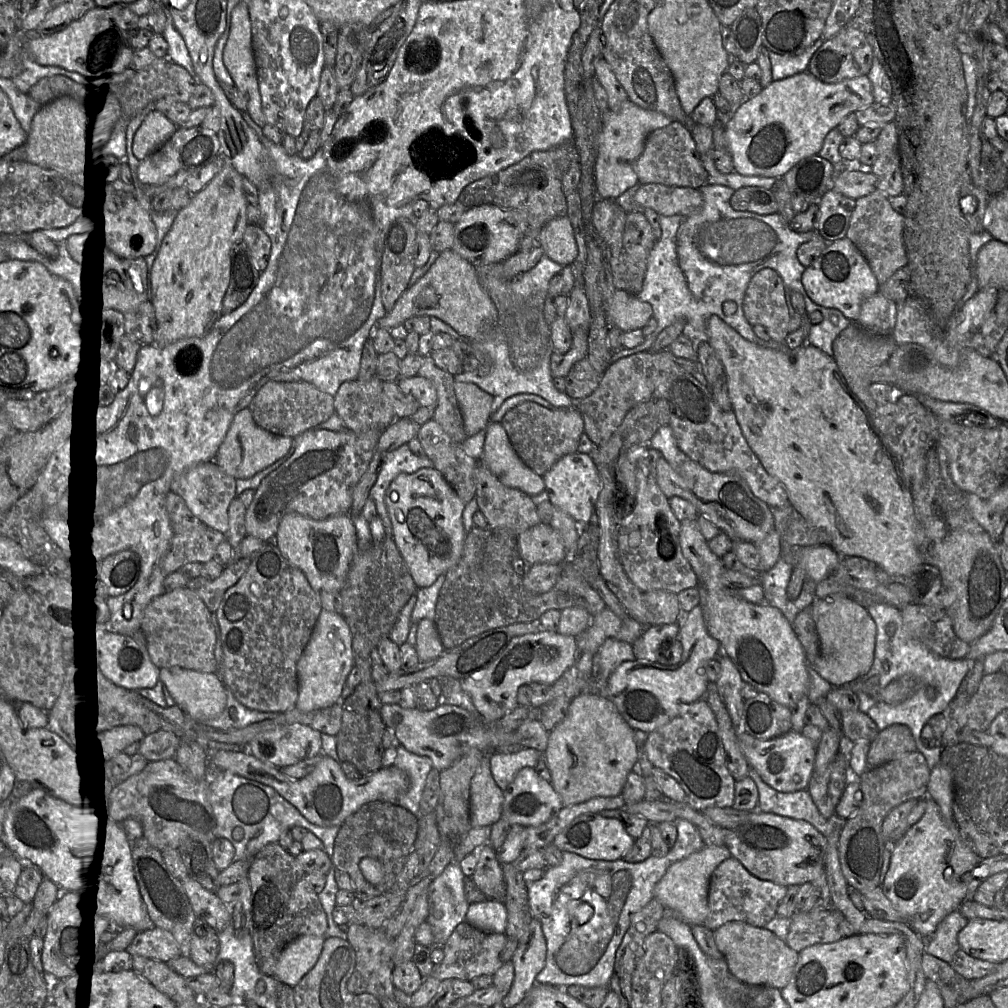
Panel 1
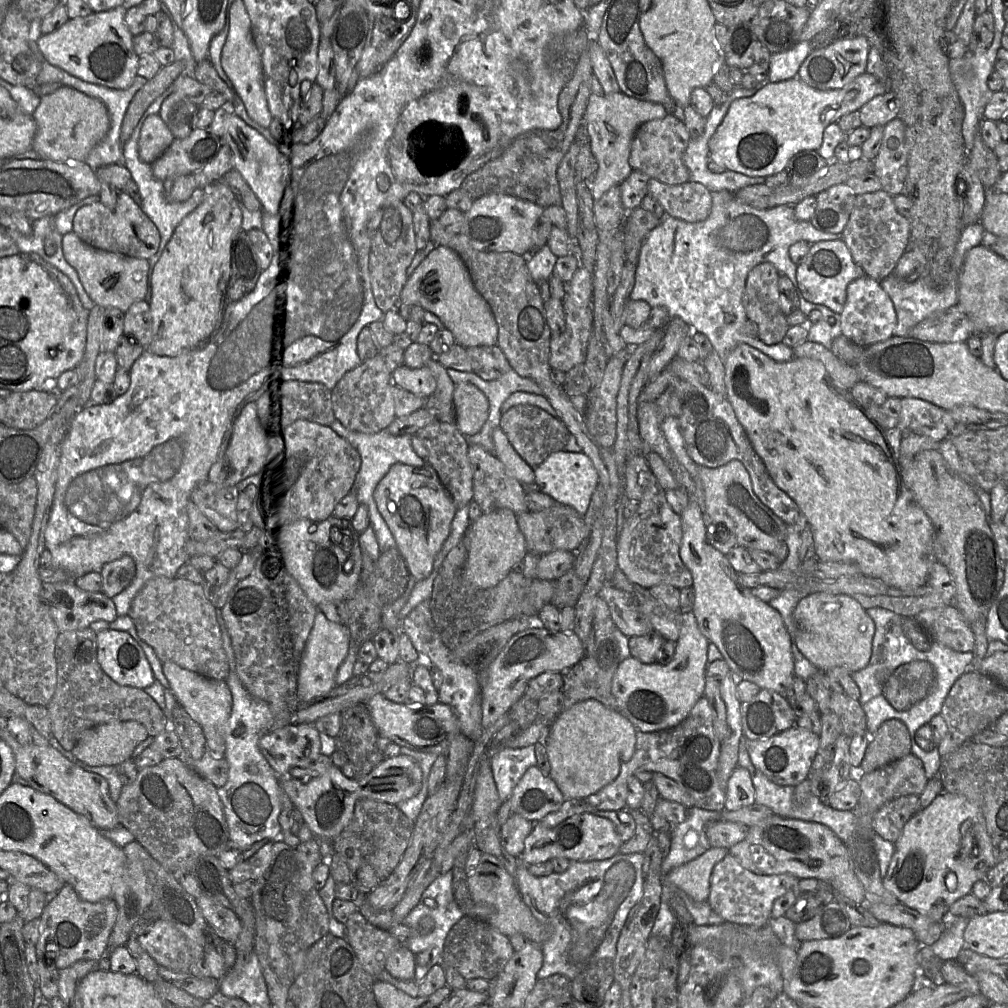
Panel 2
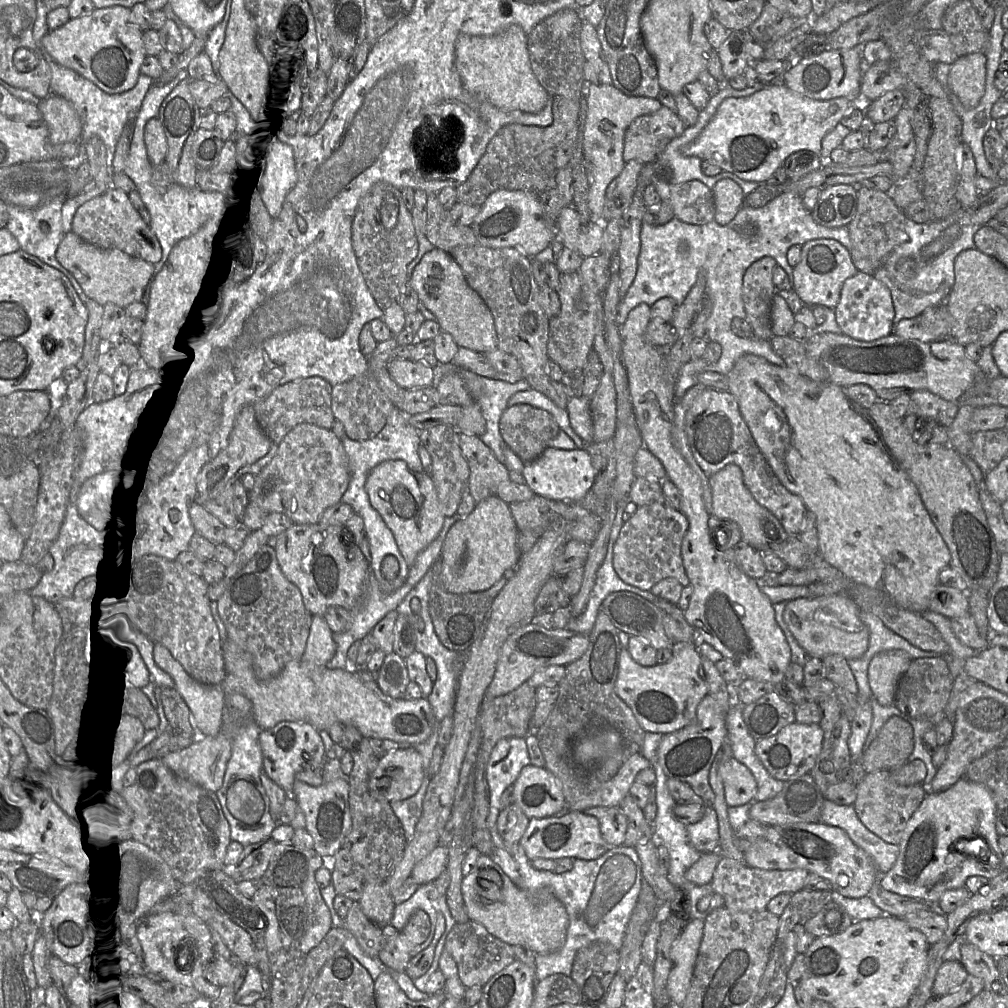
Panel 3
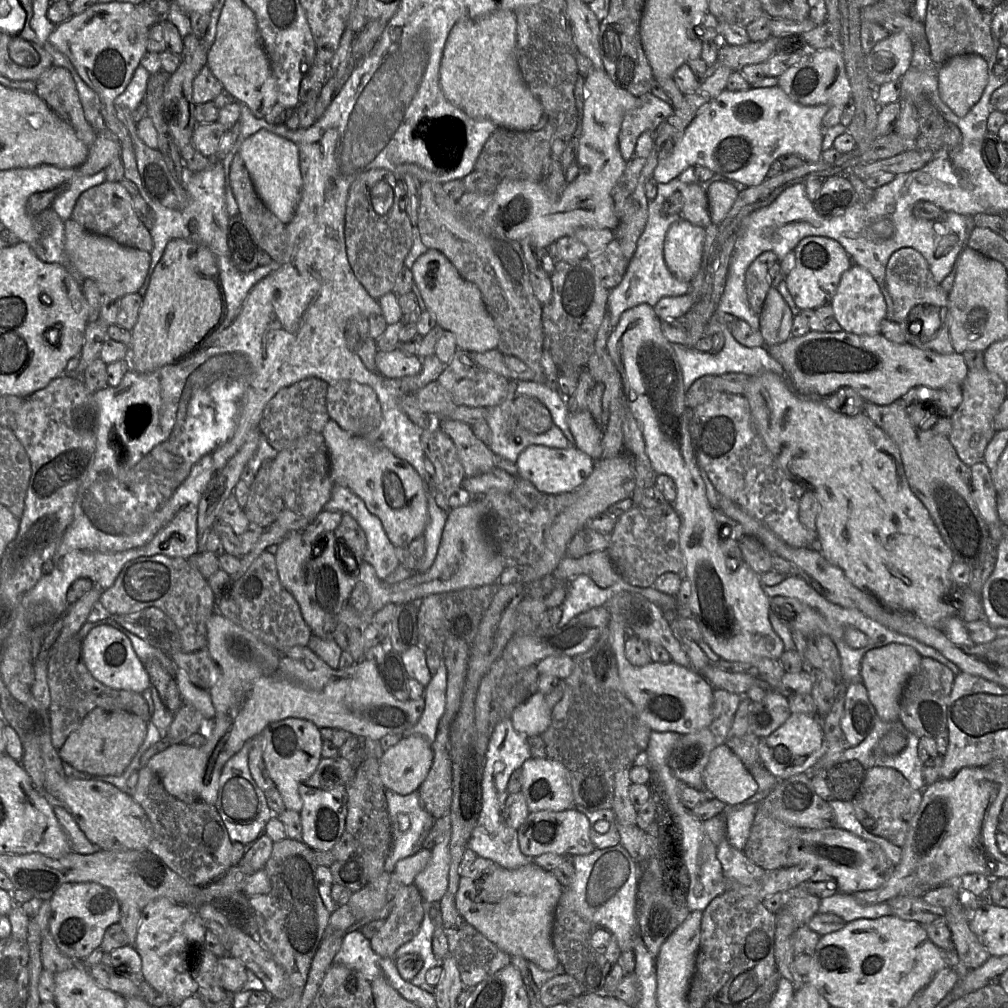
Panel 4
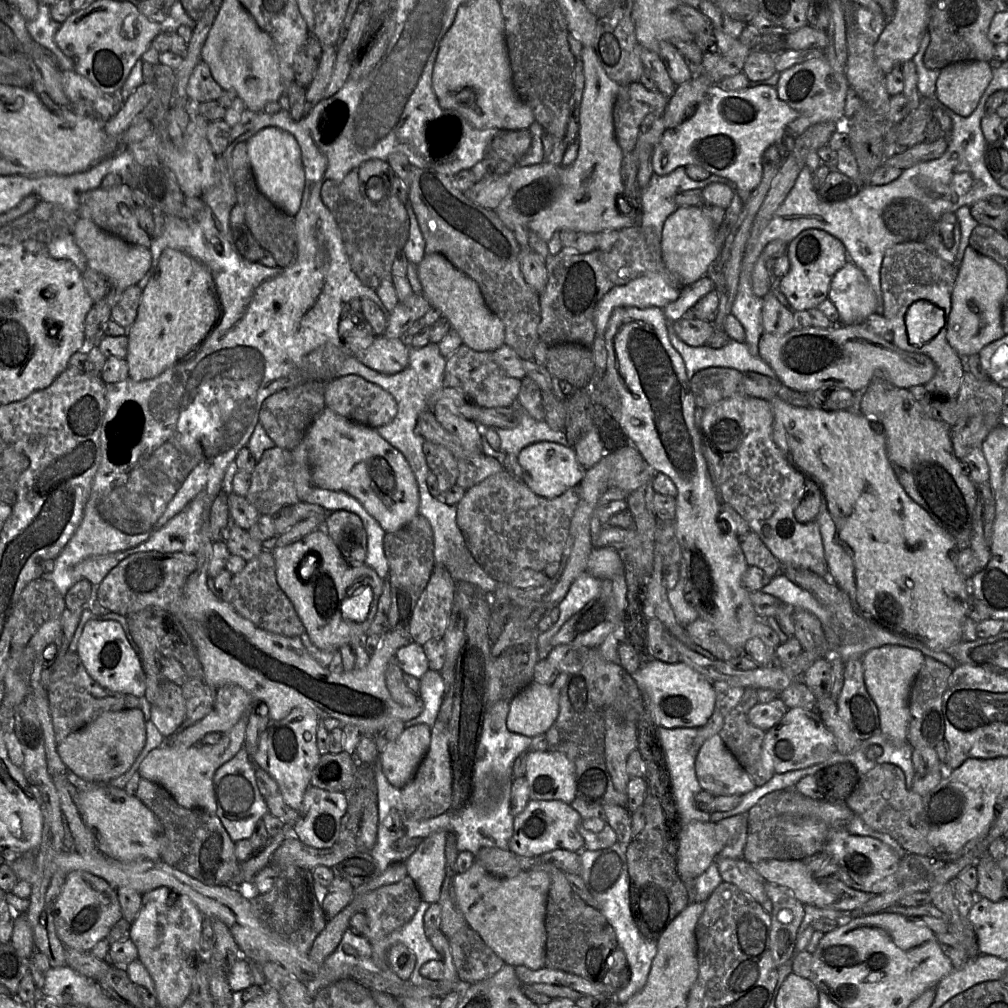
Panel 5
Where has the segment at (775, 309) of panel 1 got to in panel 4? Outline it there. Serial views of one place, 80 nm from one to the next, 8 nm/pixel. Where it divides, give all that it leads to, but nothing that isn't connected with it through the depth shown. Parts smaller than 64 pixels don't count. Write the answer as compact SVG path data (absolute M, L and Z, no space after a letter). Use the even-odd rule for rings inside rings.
M772 251L760 254L746 272L746 292L751 309L761 314L765 299L771 287L769 268L777 262L777 256Z

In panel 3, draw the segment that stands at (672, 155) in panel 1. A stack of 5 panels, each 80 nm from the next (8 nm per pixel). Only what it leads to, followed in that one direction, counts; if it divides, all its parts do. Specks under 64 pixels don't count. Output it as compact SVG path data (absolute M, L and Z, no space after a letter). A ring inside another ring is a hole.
M663 106L653 114L636 118L627 128L624 139L623 158L627 163L636 160L642 164L654 163L666 146L685 131L685 125L679 116Z

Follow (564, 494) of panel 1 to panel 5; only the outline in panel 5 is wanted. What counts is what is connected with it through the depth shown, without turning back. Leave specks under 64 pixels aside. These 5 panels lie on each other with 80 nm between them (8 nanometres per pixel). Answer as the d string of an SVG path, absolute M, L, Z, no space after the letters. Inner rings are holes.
M537 442L523 448L517 456L523 482L539 496L555 498L581 483L586 469L577 461L574 448L553 442Z

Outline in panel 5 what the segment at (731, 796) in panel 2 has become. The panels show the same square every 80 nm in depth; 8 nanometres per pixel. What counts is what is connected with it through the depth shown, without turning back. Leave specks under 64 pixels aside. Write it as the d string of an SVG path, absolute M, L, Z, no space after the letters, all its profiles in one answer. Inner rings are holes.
M719 735L708 738L699 748L695 772L701 788L714 797L743 796L757 787Z

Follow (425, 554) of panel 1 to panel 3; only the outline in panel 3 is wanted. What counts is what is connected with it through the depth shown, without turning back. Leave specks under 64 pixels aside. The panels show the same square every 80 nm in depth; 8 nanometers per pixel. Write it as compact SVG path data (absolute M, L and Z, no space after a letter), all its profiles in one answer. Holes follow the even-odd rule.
M386 460L371 470L365 490L371 505L393 533L407 565L412 566L418 554L437 538L445 521L432 477L425 471L413 471L402 460Z

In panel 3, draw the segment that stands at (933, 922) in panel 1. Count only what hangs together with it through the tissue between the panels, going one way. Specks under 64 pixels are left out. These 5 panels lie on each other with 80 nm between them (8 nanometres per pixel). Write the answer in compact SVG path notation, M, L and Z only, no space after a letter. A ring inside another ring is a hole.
M961 777L944 791L927 791L920 806L912 814L904 828L896 862L885 875L879 877L879 882L886 891L937 904L945 891L964 887L969 877L983 876L990 880L1003 871L1001 862L1004 855L998 847L998 838L999 835L995 828L995 804L991 794L983 786ZM978 832L983 832L988 838L991 852L995 858L995 866L989 864L989 861L985 862L988 863L986 866L980 859L983 847L980 842L977 846L975 837L977 837Z

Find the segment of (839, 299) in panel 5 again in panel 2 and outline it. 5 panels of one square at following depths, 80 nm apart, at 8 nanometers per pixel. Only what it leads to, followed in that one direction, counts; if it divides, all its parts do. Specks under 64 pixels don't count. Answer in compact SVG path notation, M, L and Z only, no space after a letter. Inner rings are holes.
M866 275L848 285L846 303L840 313L842 335L862 347L867 347L893 337L896 324L894 304L880 282Z

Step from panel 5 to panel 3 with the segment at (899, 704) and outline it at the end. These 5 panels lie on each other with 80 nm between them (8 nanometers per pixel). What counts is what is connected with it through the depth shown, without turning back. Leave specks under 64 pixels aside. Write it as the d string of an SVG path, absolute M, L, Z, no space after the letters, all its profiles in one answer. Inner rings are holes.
M903 650L877 653L868 666L872 697L882 706L893 705L896 685L913 659Z

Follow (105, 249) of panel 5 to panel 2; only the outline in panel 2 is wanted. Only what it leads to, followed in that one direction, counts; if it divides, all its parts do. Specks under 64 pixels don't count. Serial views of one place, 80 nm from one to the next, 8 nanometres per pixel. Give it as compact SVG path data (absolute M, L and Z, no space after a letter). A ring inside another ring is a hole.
M75 232L63 235L62 250L67 262L75 268L92 301L101 308L114 307L126 312L147 293L148 259L99 249L84 242Z

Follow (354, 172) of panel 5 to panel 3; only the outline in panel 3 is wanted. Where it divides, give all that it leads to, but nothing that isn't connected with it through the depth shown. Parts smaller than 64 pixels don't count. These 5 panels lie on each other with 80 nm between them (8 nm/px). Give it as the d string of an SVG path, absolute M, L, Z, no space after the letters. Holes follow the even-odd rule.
M378 183L360 199L352 222L352 245L359 270L377 305L384 311L397 301L408 281L408 265L418 253L418 241L412 215L406 209L401 191L398 188L388 183Z

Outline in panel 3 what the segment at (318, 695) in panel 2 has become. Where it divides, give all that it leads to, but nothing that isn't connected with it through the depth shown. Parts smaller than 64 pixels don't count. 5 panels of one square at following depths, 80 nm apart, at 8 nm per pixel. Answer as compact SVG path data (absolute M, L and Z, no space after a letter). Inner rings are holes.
M315 615L312 619L306 649L301 660L317 666L326 666L336 652L336 643L323 616Z

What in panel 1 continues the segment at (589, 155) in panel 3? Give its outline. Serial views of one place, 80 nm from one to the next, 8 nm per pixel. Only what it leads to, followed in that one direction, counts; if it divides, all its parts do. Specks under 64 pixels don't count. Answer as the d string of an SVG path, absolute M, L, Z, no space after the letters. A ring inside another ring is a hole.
M630 99L622 104L619 111L608 108L602 112L595 165L595 189L599 199L616 200L626 190L639 183L635 172L635 162L644 151L648 135L668 126L671 122L670 117L641 108Z

